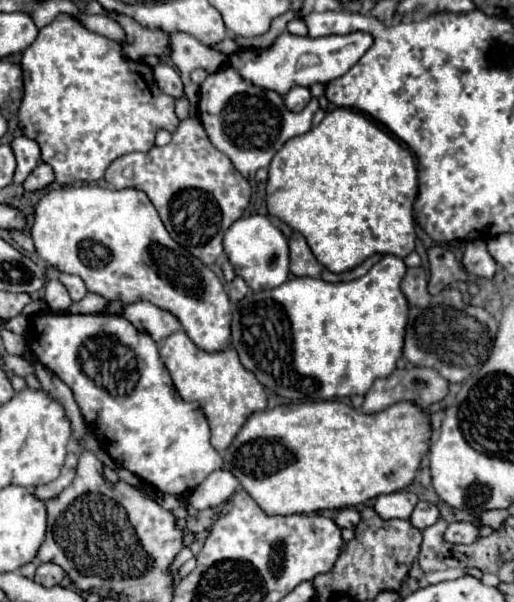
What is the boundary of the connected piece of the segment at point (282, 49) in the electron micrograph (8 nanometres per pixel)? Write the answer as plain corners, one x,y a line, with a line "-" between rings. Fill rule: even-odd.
283,32
269,48
239,48
229,56
229,66
233,66
247,82
267,90
275,90
277,94
285,96
293,86
311,86
317,82
327,84
343,76
367,52
371,44
373,38
365,32
325,38
301,38

